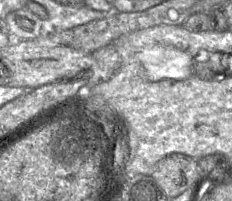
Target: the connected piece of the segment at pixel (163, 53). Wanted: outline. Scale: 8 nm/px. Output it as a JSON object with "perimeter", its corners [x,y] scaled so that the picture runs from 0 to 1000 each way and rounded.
{"perimeter":[[[668,224],[595,254],[621,383],[647,403],[711,388],[789,398],[828,373],[828,279],[746,229]]]}

